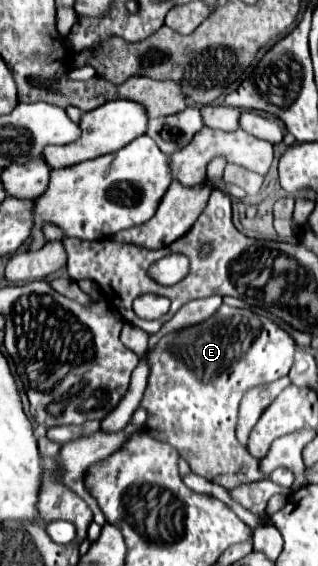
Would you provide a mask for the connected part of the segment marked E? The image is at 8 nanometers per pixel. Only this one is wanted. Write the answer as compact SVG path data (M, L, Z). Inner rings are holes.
M225 304L203 324L165 336L147 354L151 376L141 404L149 414L147 432L173 444L195 474L227 490L269 478L235 436L239 402L247 390L287 376L295 350L295 340L281 326ZM177 434L185 438L179 442Z

